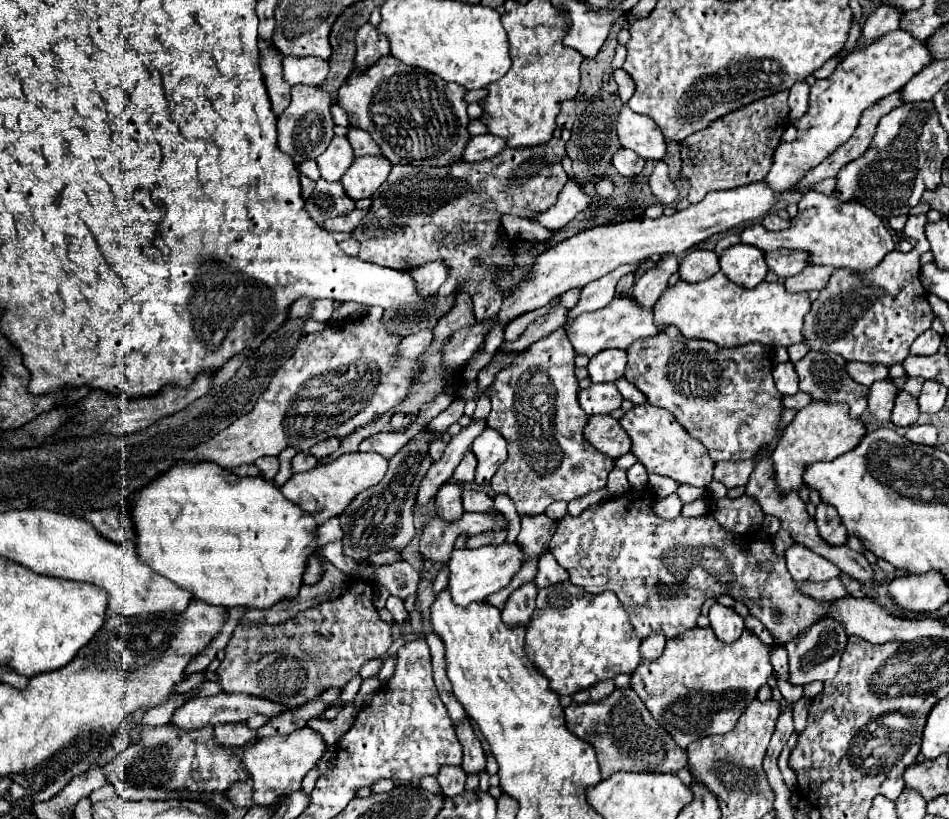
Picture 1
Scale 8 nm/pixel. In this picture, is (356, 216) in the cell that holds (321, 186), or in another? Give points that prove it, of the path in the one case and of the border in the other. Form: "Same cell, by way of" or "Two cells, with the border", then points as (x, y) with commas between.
Two cells, with the border (323, 226), (323, 224), (327, 222), (328, 219), (340, 218), (341, 216), (351, 213), (356, 208)

